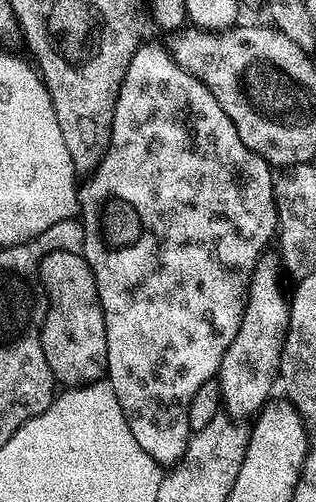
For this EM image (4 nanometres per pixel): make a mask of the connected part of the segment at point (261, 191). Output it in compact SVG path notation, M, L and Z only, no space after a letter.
M147 41L145 44L138 47L138 51L134 53L132 60L128 64L128 72L124 72L124 80L120 84L120 92L116 100L116 112L112 116L112 136L110 137L110 143L104 152L104 156L100 160L100 164L89 177L81 183L78 191L78 208L80 211L80 221L86 233L81 255L92 268L94 279L96 280L96 292L100 296L100 308L104 312L104 332L108 340L105 377L108 379L110 387L116 392L116 398L120 400L120 406L124 412L124 416L128 420L128 426L132 428L132 434L136 436L136 442L140 444L140 448L144 448L144 450L158 462L159 466L169 468L182 459L184 452L188 448L188 440L192 433L190 425L188 424L188 412L192 408L192 396L196 396L196 391L208 380L212 380L216 377L224 354L227 352L229 345L232 344L232 340L235 339L236 334L240 332L241 320L244 318L246 302L249 299L249 286L253 280L253 272L263 261L262 253L265 252L266 245L268 245L269 242L271 245L271 243L275 241L278 217L276 216L276 204L274 203L275 171L272 169L270 163L264 161L256 152L249 150L244 144L244 140L240 140L240 132L236 132L236 124L232 124L232 120L228 120L228 112L224 112L224 108L220 108L220 103L216 100L216 96L212 96L212 92L208 92L206 85L196 76L192 76L187 72L187 70L174 59L173 54L170 53L165 45L157 46L156 43L149 42L150 41Z

